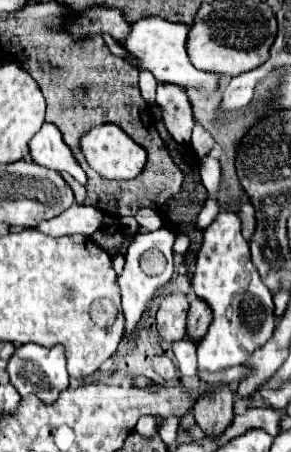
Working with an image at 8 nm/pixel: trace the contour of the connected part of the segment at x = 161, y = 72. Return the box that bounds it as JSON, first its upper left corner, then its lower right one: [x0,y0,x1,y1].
[117,18,219,94]

